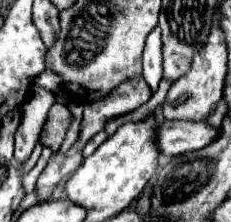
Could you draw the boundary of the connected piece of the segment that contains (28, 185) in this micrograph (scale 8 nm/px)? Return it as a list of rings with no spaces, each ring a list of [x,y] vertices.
[[[43,148],[43,152],[41,152],[41,158],[39,158],[39,162],[35,164],[35,168],[23,176],[23,187],[25,194],[29,194],[35,189],[38,177],[40,176],[41,172],[43,172],[43,166],[47,164],[47,158],[49,158],[51,154],[53,154],[53,152],[51,152],[49,148]]]

